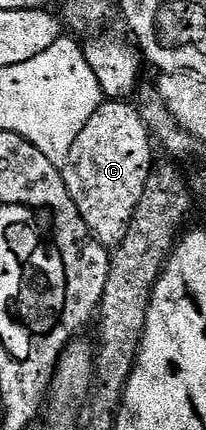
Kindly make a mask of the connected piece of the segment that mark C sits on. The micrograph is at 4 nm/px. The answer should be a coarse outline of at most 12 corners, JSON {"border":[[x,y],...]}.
{"border":[[136,107],[91,114],[61,177],[87,230],[127,238],[155,167]]}

